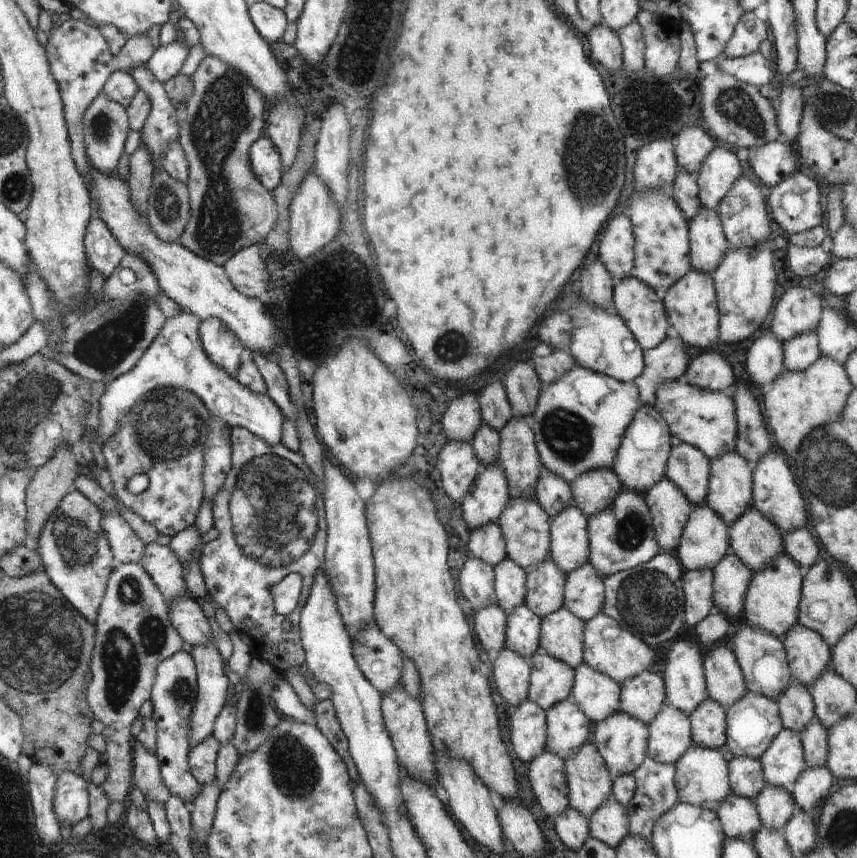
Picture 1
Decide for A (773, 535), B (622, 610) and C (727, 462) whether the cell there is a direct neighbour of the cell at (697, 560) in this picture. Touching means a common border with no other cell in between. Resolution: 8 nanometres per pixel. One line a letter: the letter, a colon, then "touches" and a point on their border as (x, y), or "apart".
A: touches (727, 539)
B: touches (678, 562)
C: touches (715, 514)

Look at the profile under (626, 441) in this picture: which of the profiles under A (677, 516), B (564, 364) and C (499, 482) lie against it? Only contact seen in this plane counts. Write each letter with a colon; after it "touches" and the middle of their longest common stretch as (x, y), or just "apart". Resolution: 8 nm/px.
A: touches (652, 484)
B: apart
C: apart

